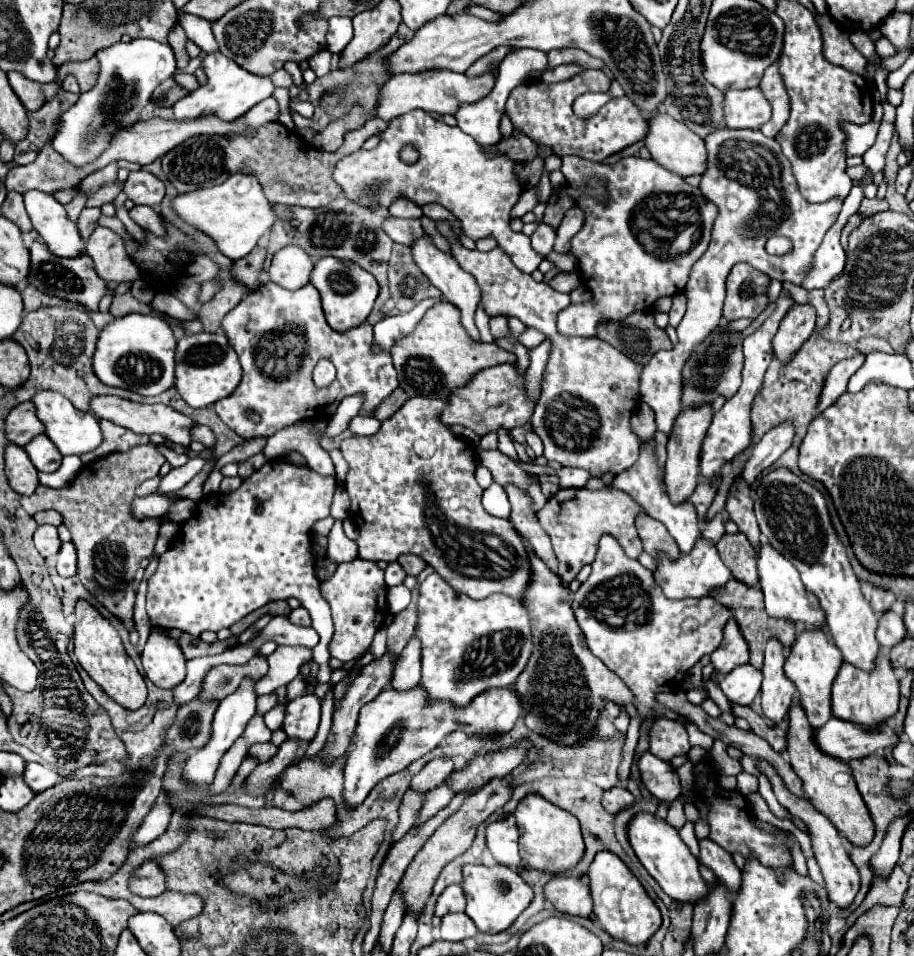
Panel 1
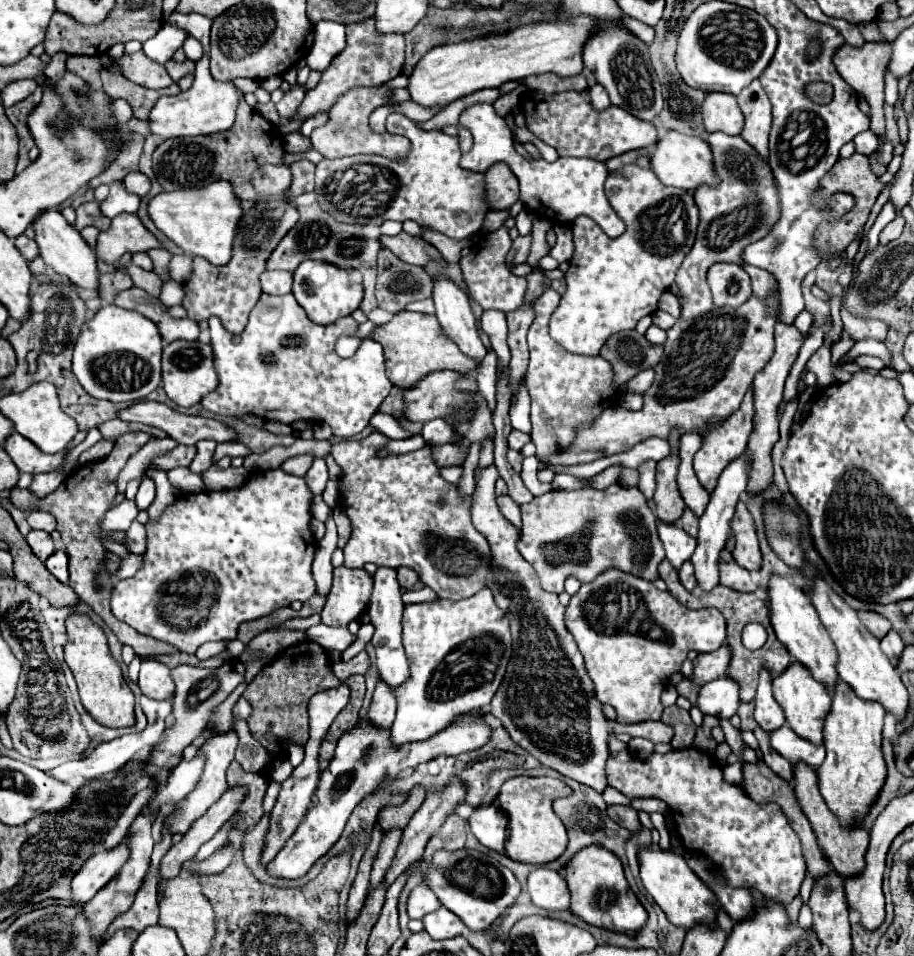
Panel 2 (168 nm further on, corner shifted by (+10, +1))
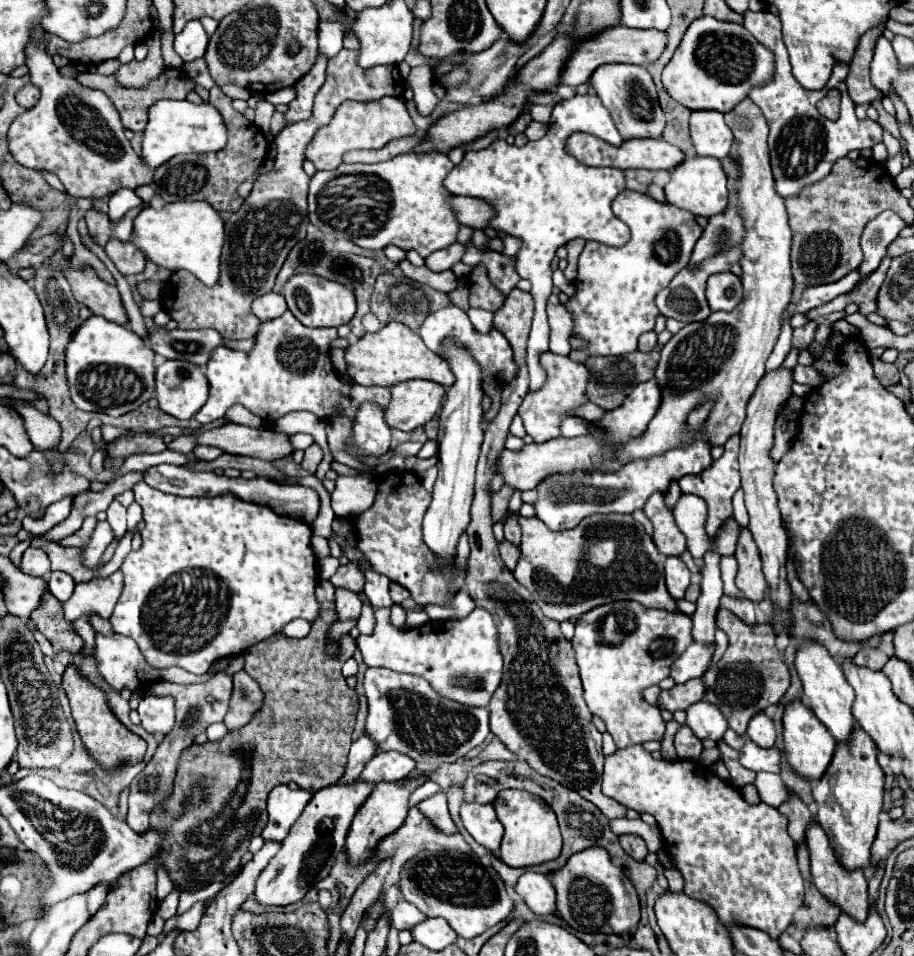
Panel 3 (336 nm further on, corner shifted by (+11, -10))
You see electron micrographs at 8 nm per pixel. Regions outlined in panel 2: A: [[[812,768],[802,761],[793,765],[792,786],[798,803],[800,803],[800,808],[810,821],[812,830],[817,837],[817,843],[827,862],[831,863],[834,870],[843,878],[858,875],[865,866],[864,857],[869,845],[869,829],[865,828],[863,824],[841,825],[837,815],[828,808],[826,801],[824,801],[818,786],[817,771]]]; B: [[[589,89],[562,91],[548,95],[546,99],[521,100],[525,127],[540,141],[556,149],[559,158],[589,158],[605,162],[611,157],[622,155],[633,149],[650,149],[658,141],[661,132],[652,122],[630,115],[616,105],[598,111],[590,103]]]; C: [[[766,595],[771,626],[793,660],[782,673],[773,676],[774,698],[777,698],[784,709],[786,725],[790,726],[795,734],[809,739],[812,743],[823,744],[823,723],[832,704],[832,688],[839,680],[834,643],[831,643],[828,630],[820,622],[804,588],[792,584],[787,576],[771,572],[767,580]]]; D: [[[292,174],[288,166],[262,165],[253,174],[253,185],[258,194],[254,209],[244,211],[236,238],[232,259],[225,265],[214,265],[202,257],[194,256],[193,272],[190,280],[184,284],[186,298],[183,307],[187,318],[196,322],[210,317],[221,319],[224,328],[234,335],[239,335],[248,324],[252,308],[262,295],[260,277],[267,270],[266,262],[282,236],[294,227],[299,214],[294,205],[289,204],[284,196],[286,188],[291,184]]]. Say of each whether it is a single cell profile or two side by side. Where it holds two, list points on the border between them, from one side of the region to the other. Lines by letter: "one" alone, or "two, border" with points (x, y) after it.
A: one
B: one
C: two, border (793, 660), (800, 662), (816, 678), (823, 681), (831, 689)
D: one

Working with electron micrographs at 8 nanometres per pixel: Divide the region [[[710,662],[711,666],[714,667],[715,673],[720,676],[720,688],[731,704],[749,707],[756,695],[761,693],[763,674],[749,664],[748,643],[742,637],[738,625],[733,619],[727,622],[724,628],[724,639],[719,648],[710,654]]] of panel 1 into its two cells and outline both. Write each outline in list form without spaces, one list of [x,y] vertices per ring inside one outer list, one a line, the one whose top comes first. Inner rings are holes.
[[[733,619],[727,622],[724,639],[719,648],[710,654],[710,662],[719,676],[728,675],[734,668],[749,663],[748,643]]]
[[[746,663],[719,677],[719,685],[731,704],[750,706],[756,695],[761,693],[763,674]]]

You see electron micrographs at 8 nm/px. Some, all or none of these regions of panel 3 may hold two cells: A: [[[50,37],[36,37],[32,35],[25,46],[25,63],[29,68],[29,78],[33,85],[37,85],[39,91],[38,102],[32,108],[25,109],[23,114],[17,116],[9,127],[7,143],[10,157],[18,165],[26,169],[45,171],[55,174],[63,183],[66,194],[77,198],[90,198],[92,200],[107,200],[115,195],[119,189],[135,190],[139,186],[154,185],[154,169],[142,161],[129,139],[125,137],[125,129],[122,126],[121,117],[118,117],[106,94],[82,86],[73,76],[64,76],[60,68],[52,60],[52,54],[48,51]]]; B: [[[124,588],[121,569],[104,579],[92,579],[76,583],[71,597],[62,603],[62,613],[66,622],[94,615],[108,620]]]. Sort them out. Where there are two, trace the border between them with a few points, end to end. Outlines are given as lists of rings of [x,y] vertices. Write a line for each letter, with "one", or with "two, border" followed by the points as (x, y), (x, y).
A: one
B: one

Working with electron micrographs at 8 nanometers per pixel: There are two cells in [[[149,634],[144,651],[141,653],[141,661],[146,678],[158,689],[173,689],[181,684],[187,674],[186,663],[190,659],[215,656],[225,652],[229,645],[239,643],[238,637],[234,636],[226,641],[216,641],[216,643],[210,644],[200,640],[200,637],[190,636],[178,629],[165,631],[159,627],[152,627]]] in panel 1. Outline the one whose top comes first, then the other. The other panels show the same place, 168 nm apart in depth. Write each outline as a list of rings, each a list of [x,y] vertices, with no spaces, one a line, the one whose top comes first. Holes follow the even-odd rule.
[[[152,627],[141,653],[144,674],[158,689],[173,689],[187,674],[187,659],[174,638],[167,631]]]
[[[178,629],[167,630],[167,636],[176,640],[187,661],[193,658],[221,654],[228,649],[229,645],[239,643],[238,637],[234,636],[231,639],[226,639],[226,641],[216,641],[216,643],[210,644],[200,640],[200,637],[190,636],[190,634]]]

